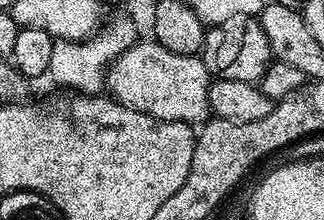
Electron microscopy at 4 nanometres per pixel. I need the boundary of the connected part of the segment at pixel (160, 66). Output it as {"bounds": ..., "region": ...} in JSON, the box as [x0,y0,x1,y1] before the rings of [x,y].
{"bounds":[104,40,209,125],"region":[[[156,40],[135,42],[108,66],[104,76],[107,92],[127,107],[158,120],[200,125],[209,118],[208,67],[199,54],[172,53]]]}

